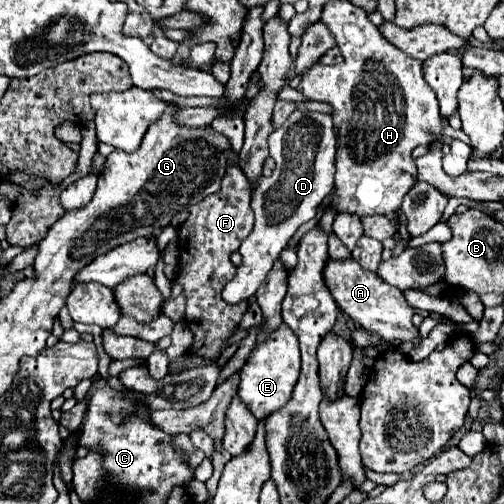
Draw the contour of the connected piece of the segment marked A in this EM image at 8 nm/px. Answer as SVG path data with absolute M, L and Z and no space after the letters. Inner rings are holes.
M330 258L324 268L324 282L326 282L328 290L332 292L340 310L348 318L362 324L362 328L366 328L368 332L378 334L386 342L400 340L400 342L412 342L414 346L418 346L422 342L418 328L412 324L414 308L404 300L404 296L398 288L382 282L382 278L376 276L376 272L364 270L352 258L342 260L342 262Z

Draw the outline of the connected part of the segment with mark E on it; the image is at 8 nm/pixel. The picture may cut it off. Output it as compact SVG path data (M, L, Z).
M282 324L278 330L272 332L272 336L264 344L254 346L252 354L248 356L248 360L240 372L242 382L238 388L238 396L258 420L264 420L272 412L282 408L282 404L286 404L286 400L290 400L290 396L294 392L294 384L298 382L298 376L300 376L298 340L296 340L294 332L290 332L290 328L286 324Z

